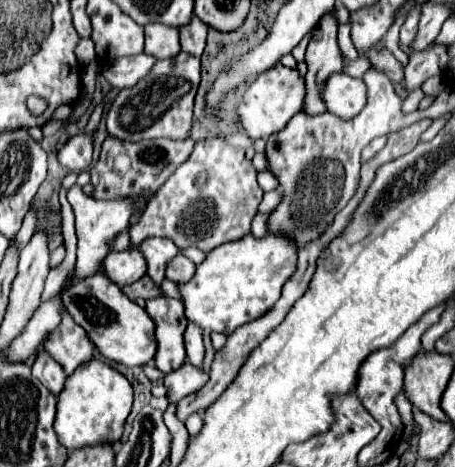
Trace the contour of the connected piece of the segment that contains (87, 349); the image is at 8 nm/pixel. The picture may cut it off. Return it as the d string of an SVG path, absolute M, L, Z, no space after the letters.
M69 313L61 315L57 331L45 339L45 351L49 351L53 359L65 367L67 375L93 357L93 347L95 345L89 341L83 327L77 325Z

